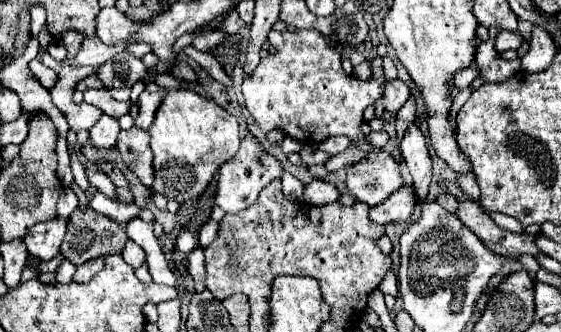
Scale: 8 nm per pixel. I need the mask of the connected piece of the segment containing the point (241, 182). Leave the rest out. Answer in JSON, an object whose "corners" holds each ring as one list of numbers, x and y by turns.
{"corners":[[247,134,241,140,241,148,235,154,235,158,231,162,225,162,225,166,221,166,221,170,219,170,215,204,221,206,227,214,245,210,257,200,263,186,267,186,273,180,281,180,281,176,283,176,281,160,277,156,273,156,267,148,263,148,263,144,253,134]]}

